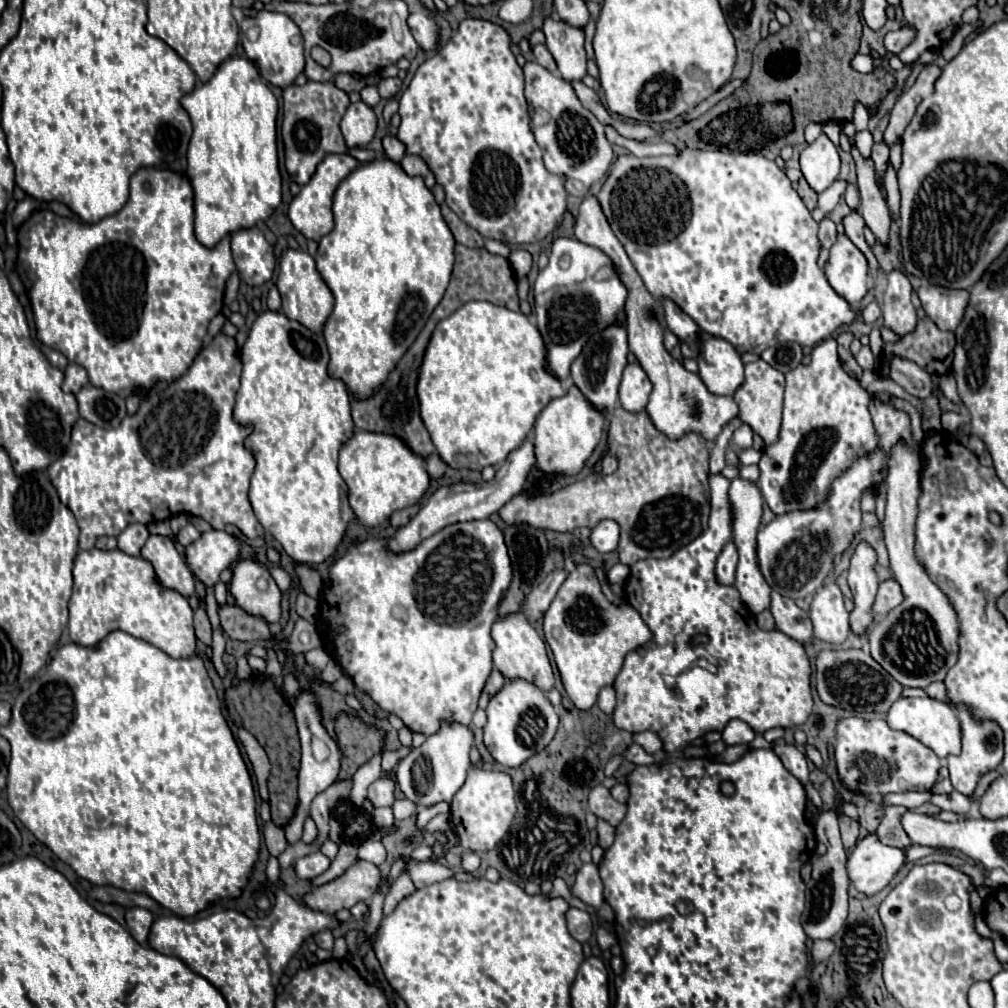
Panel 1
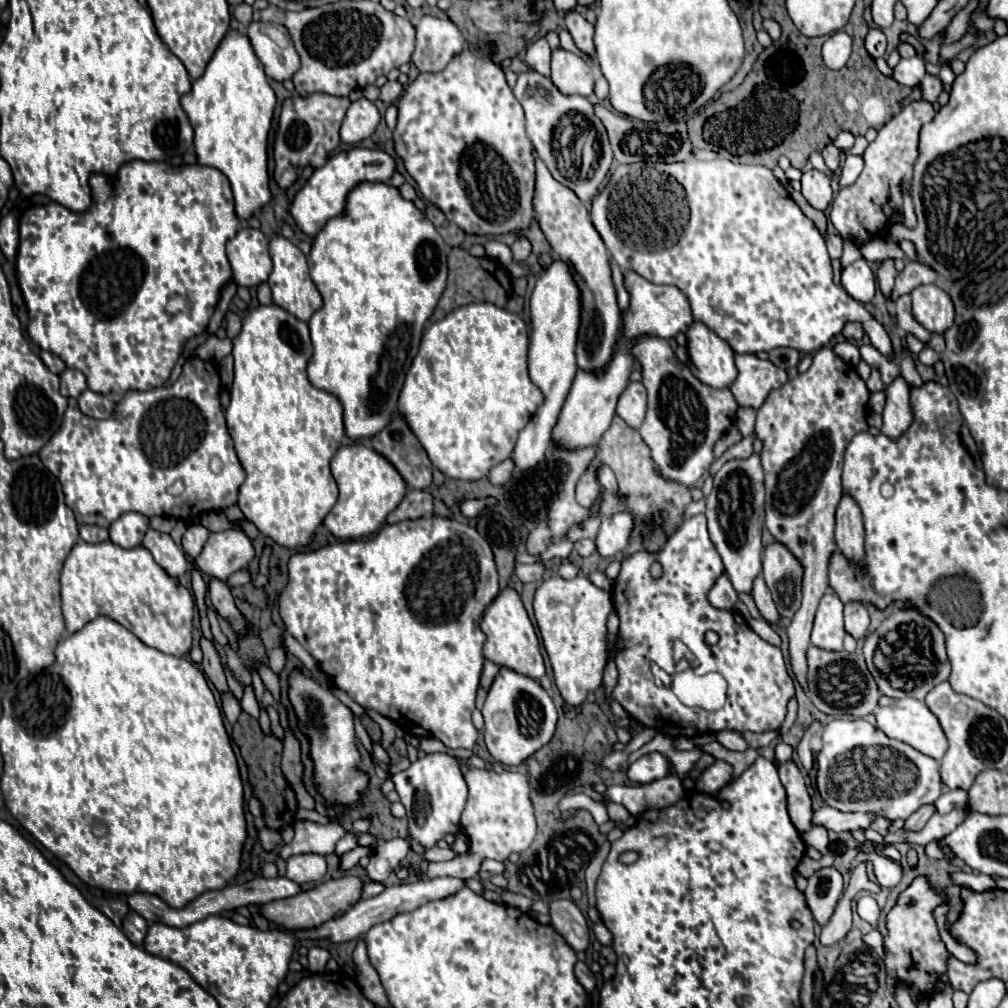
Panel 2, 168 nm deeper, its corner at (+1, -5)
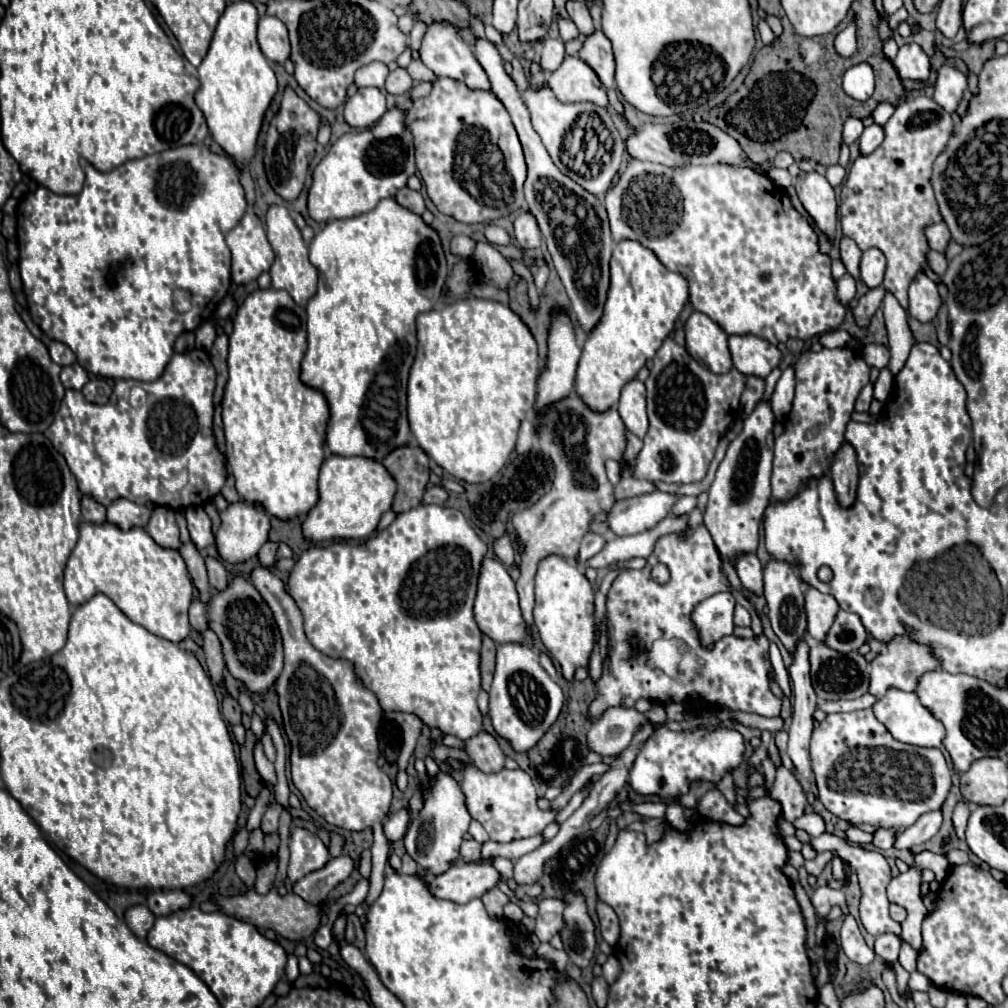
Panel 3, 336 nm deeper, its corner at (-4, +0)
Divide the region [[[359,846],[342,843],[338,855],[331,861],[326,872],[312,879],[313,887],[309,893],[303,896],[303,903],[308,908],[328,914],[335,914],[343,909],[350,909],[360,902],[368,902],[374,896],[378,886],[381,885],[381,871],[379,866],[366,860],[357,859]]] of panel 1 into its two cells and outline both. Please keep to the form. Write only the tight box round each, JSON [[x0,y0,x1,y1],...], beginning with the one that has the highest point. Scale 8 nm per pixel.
[[311,843,358,886],[303,859,381,914]]

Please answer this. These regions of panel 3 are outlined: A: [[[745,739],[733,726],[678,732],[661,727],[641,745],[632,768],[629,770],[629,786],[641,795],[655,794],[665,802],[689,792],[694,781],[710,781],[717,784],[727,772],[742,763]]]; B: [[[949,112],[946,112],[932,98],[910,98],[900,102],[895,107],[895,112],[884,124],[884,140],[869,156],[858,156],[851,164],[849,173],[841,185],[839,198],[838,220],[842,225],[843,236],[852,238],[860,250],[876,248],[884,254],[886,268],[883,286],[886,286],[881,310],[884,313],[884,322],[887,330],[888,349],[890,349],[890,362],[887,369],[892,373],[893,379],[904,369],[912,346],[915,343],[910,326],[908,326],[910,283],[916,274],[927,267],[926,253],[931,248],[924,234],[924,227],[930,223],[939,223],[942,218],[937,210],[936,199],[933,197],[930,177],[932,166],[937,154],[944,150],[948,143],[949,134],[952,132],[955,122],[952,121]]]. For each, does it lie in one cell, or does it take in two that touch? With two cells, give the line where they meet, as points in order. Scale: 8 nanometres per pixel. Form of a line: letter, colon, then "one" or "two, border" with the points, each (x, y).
A: one
B: two, border (887, 291), (895, 297), (906, 311)

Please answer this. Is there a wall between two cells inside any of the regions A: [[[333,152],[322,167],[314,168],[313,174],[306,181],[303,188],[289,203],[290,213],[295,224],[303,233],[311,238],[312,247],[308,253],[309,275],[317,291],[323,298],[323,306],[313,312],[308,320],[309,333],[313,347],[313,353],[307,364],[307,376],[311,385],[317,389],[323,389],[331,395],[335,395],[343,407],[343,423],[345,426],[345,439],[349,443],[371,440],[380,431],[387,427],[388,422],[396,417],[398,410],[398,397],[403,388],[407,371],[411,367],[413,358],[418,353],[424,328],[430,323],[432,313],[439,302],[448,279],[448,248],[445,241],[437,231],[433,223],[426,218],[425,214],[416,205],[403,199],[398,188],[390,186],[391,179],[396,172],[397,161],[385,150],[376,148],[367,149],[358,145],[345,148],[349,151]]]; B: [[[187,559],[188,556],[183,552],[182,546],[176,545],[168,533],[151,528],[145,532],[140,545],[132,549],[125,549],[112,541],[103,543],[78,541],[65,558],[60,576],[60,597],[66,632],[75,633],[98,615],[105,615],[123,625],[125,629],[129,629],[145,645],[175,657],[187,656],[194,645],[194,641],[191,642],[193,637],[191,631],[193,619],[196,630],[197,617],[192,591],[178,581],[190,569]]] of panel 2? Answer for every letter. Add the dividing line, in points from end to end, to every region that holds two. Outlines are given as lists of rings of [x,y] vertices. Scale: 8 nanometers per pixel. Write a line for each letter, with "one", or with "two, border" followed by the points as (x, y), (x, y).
A: two, border (389, 184), (369, 181), (357, 184), (346, 196), (344, 210), (331, 218), (311, 239)
B: two, border (140, 545), (158, 563), (177, 580)

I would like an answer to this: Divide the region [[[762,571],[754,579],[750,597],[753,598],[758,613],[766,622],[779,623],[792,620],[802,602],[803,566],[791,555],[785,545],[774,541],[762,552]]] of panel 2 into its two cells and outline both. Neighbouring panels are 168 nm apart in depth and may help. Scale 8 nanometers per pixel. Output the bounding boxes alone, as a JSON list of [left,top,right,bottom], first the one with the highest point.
[[761,541,803,622],[750,575,779,623]]

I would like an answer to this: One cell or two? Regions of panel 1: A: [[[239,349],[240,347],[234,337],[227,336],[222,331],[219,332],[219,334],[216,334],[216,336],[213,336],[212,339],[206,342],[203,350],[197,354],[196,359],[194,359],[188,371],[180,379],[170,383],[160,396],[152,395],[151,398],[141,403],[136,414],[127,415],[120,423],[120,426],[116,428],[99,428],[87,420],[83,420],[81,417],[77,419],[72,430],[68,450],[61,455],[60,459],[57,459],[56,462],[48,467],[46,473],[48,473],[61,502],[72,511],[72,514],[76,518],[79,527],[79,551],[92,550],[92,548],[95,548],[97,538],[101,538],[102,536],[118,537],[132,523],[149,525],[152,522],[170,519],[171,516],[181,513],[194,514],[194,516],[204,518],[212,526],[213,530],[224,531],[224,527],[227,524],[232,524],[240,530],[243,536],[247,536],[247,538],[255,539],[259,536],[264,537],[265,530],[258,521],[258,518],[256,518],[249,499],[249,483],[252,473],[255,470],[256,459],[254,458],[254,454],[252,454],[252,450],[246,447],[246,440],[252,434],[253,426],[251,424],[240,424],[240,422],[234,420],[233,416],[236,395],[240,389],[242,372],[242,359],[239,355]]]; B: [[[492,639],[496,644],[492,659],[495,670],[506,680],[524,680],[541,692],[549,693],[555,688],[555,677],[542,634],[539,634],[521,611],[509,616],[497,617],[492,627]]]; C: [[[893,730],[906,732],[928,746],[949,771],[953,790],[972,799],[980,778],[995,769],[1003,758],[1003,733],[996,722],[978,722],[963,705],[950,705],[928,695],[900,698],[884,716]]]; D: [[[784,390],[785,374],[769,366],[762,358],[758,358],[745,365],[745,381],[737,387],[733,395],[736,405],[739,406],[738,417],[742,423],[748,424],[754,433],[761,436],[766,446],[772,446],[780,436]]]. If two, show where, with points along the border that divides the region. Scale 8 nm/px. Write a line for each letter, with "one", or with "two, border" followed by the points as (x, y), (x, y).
A: one
B: one
C: two, border (954, 706), (956, 717), (960, 724), (960, 750), (957, 754), (950, 754), (944, 761)
D: one

